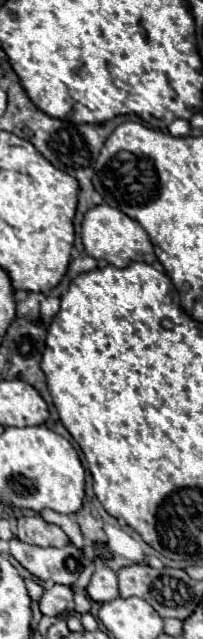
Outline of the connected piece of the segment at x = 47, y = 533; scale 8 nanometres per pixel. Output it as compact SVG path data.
M21 515L17 519L17 539L23 543L39 545L39 547L63 547L69 543L69 537L61 527L53 523L45 523L41 515Z

